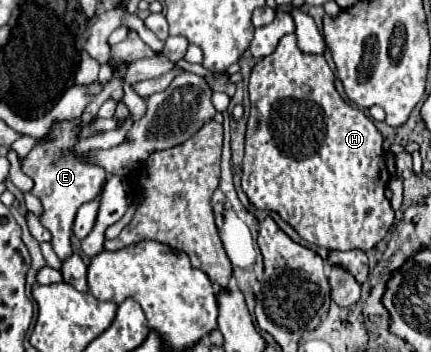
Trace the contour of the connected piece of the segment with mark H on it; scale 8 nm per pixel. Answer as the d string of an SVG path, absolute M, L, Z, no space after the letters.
M293 33L281 37L277 49L263 57L251 73L249 81L249 99L251 99L251 111L249 111L249 139L251 147L245 147L245 159L243 159L243 177L241 177L241 187L249 201L255 205L255 209L261 211L275 211L281 215L283 221L287 221L305 241L313 245L321 245L325 249L337 249L337 251L349 251L349 249L361 249L369 251L373 249L391 229L395 211L391 209L389 199L385 197L385 189L389 185L389 171L385 165L385 149L383 149L383 135L377 131L373 121L357 107L353 107L349 101L345 101L337 89L335 89L335 75L329 69L327 61L321 55L307 55L297 47L297 37Z

